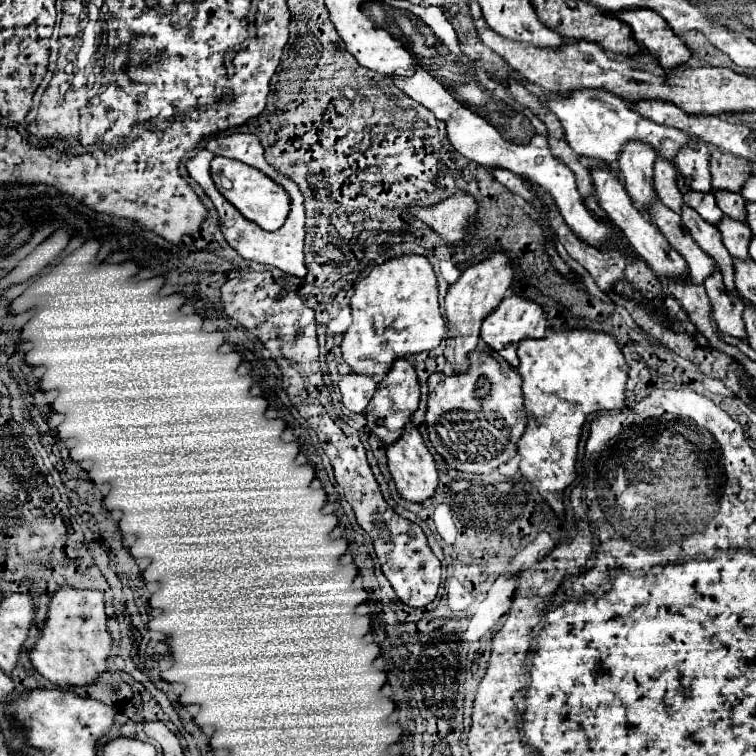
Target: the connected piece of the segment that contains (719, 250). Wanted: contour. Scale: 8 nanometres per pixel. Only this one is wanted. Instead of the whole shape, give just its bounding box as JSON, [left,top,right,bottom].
[683,205,751,307]

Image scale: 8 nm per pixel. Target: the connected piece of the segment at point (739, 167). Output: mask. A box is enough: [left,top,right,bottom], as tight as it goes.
[709,149,749,193]

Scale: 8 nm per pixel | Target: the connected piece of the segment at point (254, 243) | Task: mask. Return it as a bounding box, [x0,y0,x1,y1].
[205,133,307,277]

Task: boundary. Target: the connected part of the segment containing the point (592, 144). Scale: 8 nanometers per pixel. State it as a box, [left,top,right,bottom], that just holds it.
[547,89,695,163]

